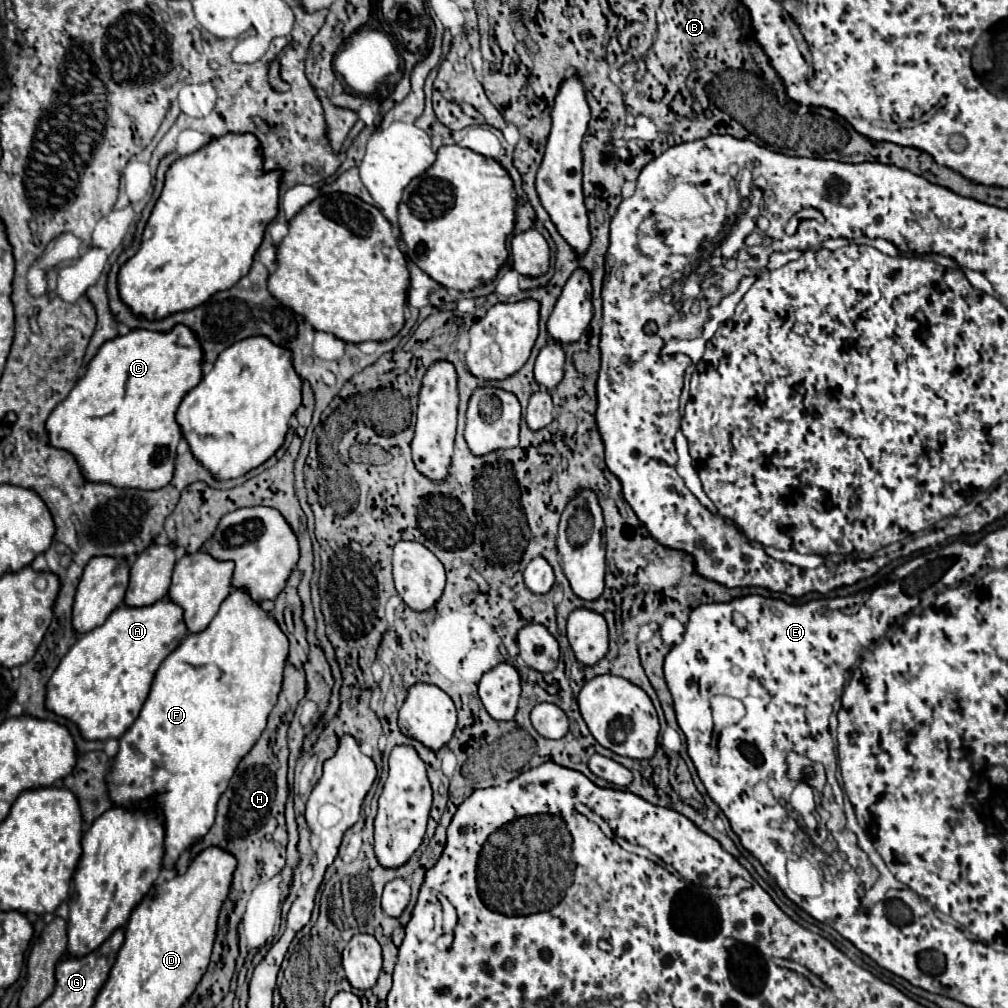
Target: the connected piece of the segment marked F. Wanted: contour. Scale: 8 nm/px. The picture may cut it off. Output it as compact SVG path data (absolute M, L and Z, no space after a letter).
M235 588L211 624L199 634L189 634L159 666L141 714L119 740L127 740L159 776L167 776L167 784L163 784L163 792L159 792L159 808L155 808L163 814L165 828L163 866L175 864L187 848L201 842L215 822L219 796L225 792L239 760L253 748L255 740L259 740L267 716L275 706L283 682L287 644L287 636L283 636L275 620L271 620L259 604L251 602L247 592Z

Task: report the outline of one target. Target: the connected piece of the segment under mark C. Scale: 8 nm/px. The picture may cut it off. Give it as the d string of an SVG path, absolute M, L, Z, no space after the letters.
M183 324L167 334L131 330L125 336L105 342L89 362L87 372L73 386L71 394L59 402L47 418L49 444L73 454L87 482L139 490L159 490L167 486L175 470L175 448L181 440L175 412L183 396L199 384L201 360L203 350L199 348L199 340L195 340L195 334Z

